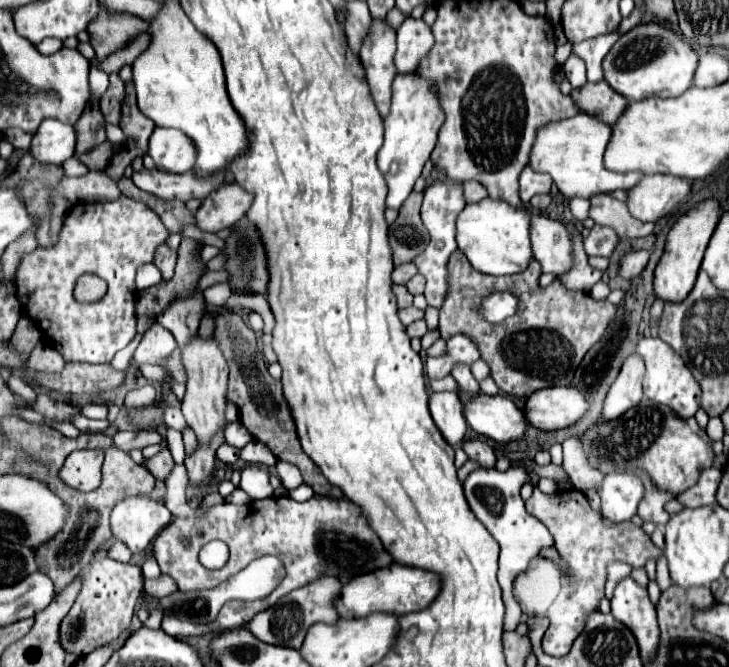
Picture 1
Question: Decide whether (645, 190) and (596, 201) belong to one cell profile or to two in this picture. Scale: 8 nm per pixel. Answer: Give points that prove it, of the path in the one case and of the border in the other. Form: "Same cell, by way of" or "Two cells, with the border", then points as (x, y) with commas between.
Two cells, with the border (626, 202), (633, 218), (641, 222), (657, 224)

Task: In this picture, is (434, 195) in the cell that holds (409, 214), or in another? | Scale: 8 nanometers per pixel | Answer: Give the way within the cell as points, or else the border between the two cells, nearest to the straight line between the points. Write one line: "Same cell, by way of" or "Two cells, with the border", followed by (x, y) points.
Two cells, with the border (414, 263), (415, 258), (427, 248), (428, 241), (430, 241), (429, 231), (423, 224), (420, 215), (424, 198), (423, 193)

